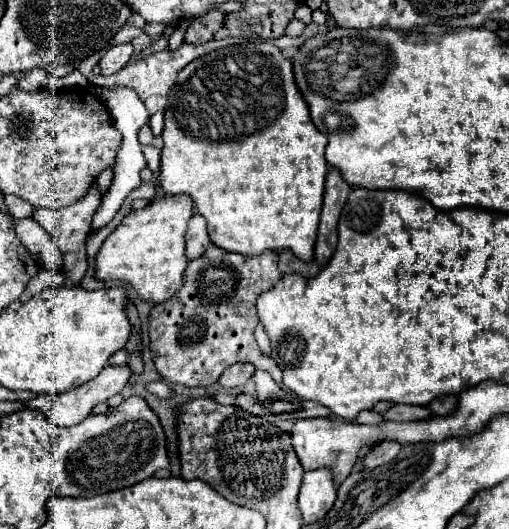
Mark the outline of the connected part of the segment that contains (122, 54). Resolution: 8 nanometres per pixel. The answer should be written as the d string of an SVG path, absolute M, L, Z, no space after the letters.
M123 43L123 45L111 47L111 49L103 55L103 59L99 61L101 75L113 75L113 73L117 73L119 69L123 69L123 67L129 63L131 55L133 55L131 43Z

